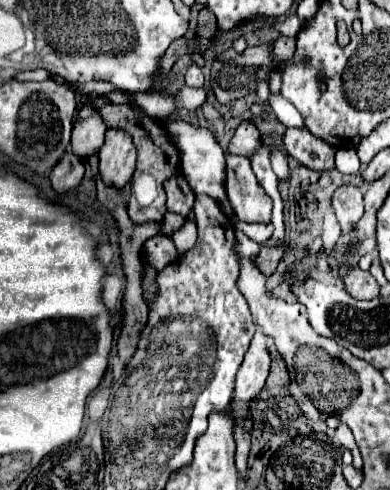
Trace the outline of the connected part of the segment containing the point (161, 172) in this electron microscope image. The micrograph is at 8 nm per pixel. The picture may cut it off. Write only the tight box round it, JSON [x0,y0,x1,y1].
[98,104,180,224]

